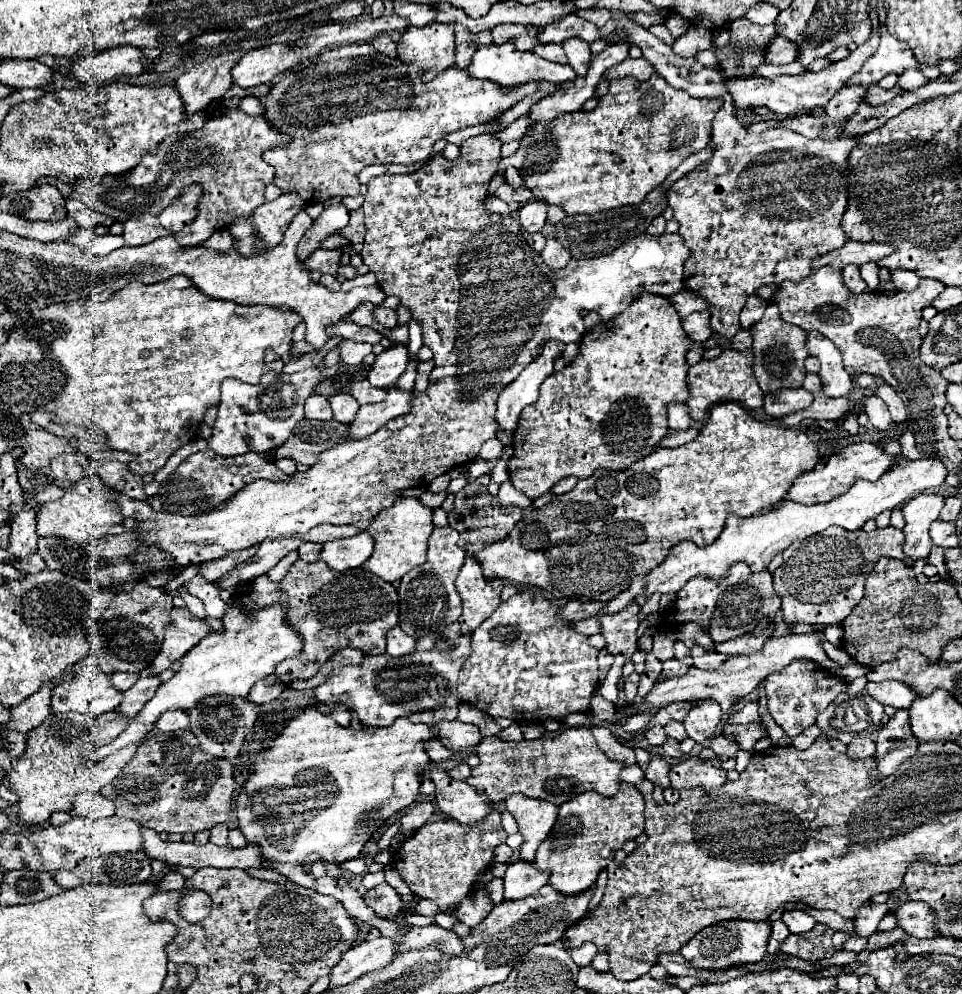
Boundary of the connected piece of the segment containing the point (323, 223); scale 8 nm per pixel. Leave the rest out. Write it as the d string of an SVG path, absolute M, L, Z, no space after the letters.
M333 204L323 210L323 214L313 222L313 226L305 232L301 242L297 244L297 256L299 260L307 258L311 252L315 252L329 234L335 234L337 230L345 228L349 224L349 210L343 204Z

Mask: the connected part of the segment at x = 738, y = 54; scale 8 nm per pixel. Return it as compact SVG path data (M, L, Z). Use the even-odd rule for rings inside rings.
M747 18L731 22L731 44L719 48L717 58L725 76L751 76L753 68L763 64L763 46L775 36L775 26L759 26Z

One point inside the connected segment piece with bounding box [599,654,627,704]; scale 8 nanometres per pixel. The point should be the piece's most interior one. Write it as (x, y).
(608, 689)

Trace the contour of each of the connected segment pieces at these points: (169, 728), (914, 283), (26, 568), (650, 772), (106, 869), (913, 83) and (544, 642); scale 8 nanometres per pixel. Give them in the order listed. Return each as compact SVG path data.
M165 712L165 714L157 720L155 726L159 728L159 732L165 732L165 734L177 732L177 730L187 730L187 728L189 728L189 724L187 724L187 714L185 714L185 712Z
M899 268L899 270L891 272L891 280L893 280L893 284L895 284L897 290L913 290L913 288L919 286L921 278L915 272L911 272L911 270Z
M39 554L31 556L31 560L27 560L27 564L13 564L13 566L15 566L15 568L19 568L21 572L25 572L25 574L37 574L37 572L41 572L41 570L45 570L45 568L47 568L45 560L41 560L41 556L39 556Z
M653 756L647 768L647 780L659 788L669 788L669 762L661 756Z
M127 852L123 856L85 858L73 870L59 870L53 878L63 888L79 884L141 884L151 876L151 860L145 852Z
M907 70L899 76L897 86L901 88L901 92L915 92L917 88L921 88L923 84L927 84L929 80L923 76L921 70Z
M519 592L491 614L471 638L471 656L465 660L459 672L457 696L461 702L477 706L491 718L513 718L545 722L557 720L565 724L567 714L587 712L591 708L591 696L599 682L597 654L599 650L589 646L585 634L577 634L569 628L571 622L563 622L555 616L559 606L551 604L537 592Z

